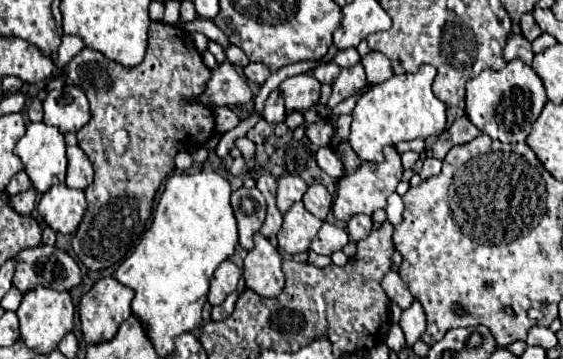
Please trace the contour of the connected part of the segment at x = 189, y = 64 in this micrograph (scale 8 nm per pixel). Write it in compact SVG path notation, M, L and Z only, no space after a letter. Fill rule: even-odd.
M151 22L148 31L147 56L139 66L127 68L119 62L105 58L101 52L93 48L83 48L77 56L67 64L67 82L81 88L91 104L91 120L77 132L81 150L89 156L95 168L95 180L85 190L87 212L81 220L75 236L73 250L77 258L89 270L103 270L115 266L127 258L127 254L135 248L139 236L145 232L147 220L151 218L153 198L161 186L161 182L175 170L173 156L183 148L185 152L195 152L215 134L215 116L209 106L197 104L197 96L205 92L205 84L209 80L209 68L203 64L201 54L197 52L191 34L177 26L169 26L163 22ZM125 128L131 136L129 148L123 156L117 156L111 148L111 134Z

